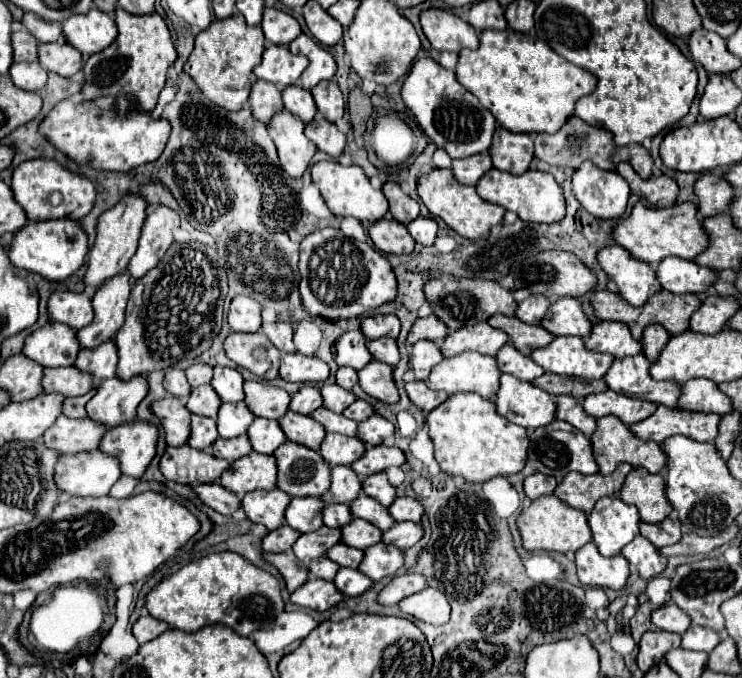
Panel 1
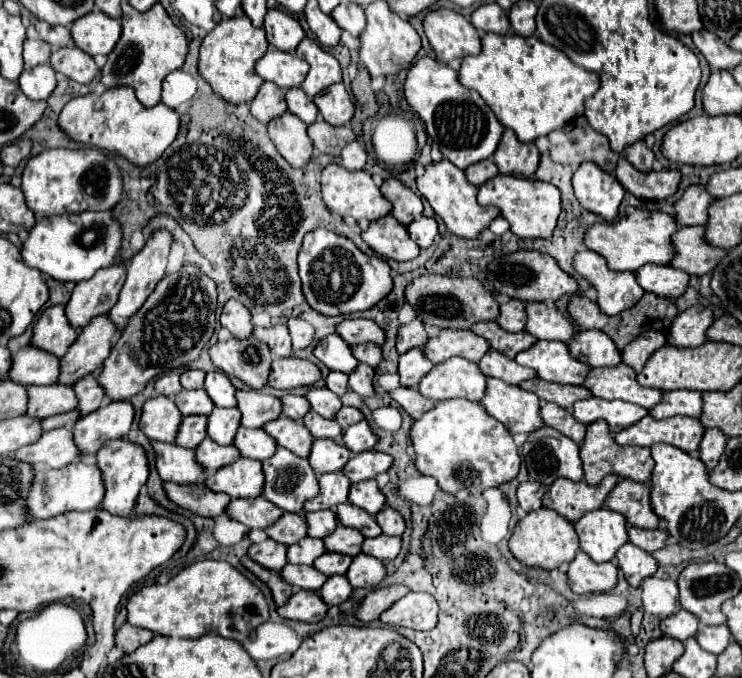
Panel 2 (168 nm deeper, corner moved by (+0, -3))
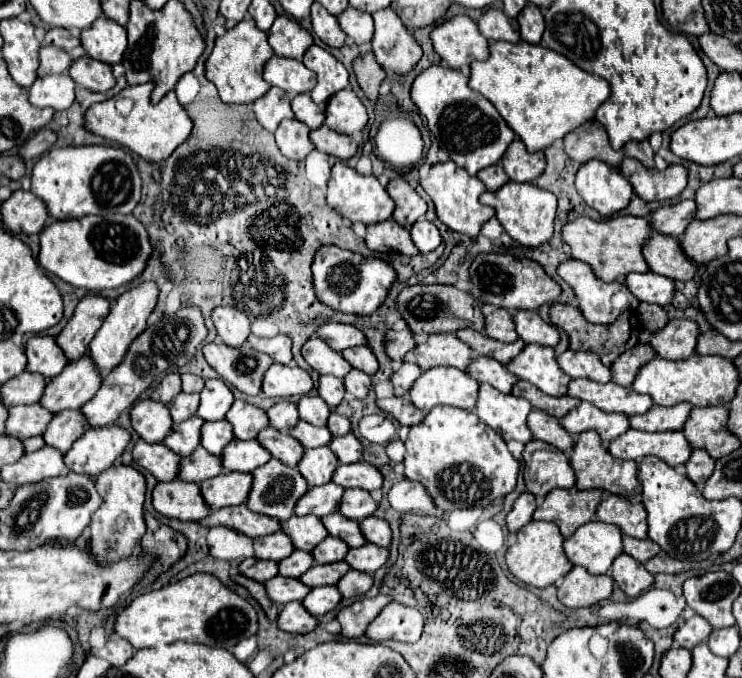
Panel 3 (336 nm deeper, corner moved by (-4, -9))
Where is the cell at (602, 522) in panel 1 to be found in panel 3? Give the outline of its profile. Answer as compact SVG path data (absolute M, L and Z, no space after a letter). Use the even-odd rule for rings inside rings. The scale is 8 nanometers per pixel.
M599 520L587 522L565 540L567 558L591 574L607 574L613 560L623 552L621 528Z

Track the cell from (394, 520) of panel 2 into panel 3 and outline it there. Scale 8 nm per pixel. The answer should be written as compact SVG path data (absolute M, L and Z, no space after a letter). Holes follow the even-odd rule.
M369 516L361 522L361 532L367 538L367 542L373 542L377 546L389 546L391 544L391 526L387 520Z

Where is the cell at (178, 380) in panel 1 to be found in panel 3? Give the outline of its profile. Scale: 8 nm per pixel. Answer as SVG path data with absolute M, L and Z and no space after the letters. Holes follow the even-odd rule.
M167 374L161 384L157 386L157 390L153 392L153 400L159 400L163 404L169 404L177 394L181 392L181 378L179 374Z

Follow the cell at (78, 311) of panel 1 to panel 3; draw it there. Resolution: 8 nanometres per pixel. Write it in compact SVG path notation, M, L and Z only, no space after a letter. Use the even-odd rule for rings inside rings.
M31 336L25 344L27 354L27 370L39 372L43 376L53 378L57 376L65 366L65 354L61 354L61 348L55 342L55 336Z

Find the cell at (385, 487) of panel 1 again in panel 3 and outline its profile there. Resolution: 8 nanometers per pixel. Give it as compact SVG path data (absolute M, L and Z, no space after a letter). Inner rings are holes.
M357 488L345 490L339 506L339 512L345 518L353 518L357 522L365 520L367 516L373 516L375 510L377 510L377 502L371 498L371 494L367 490L357 490Z

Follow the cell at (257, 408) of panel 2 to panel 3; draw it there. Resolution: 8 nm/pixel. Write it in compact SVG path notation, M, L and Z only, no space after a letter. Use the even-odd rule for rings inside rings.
M235 400L231 410L227 412L227 420L233 424L235 438L251 440L257 438L257 434L269 426L269 418L265 418L265 410L247 404L243 400Z

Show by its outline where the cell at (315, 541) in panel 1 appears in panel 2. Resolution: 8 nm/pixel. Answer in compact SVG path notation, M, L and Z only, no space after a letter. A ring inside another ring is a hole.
M303 538L299 544L293 544L287 548L287 562L289 564L313 564L315 558L319 558L325 552L323 540L309 540Z

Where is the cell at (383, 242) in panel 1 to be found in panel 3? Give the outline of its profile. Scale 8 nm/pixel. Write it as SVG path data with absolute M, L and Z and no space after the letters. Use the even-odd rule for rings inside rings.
M393 218L367 226L365 244L371 252L397 252L405 256L417 256L419 250L411 242L409 230L399 226Z

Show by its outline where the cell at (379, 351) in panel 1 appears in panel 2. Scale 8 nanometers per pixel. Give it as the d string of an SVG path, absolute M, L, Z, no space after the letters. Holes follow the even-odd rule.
M357 344L351 348L351 352L359 362L369 364L371 368L377 368L381 362L381 348L375 344Z

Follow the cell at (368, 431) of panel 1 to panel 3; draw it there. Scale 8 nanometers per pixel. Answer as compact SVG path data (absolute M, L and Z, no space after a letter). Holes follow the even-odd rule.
M345 434L345 436L333 438L329 448L337 454L341 464L353 464L363 458L363 444L357 440L355 434Z

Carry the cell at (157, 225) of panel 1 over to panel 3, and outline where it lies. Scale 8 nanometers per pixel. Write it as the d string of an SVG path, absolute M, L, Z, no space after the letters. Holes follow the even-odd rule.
M147 280L147 282L141 282L141 284L133 286L131 290L123 292L117 298L117 302L111 308L109 316L105 318L103 326L99 328L99 332L95 334L95 338L89 344L89 354L91 354L93 362L97 364L97 368L101 372L107 372L107 370L115 368L123 360L129 344L147 328L147 318L157 304L157 296L159 296L159 286L153 280Z

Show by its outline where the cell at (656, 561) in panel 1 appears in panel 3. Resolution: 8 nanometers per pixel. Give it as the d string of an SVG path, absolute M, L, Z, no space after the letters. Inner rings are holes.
M625 552L615 558L611 566L611 576L629 598L641 596L641 592L649 590L655 582L655 576L649 570L645 570L643 564L635 562L633 556L627 556Z

